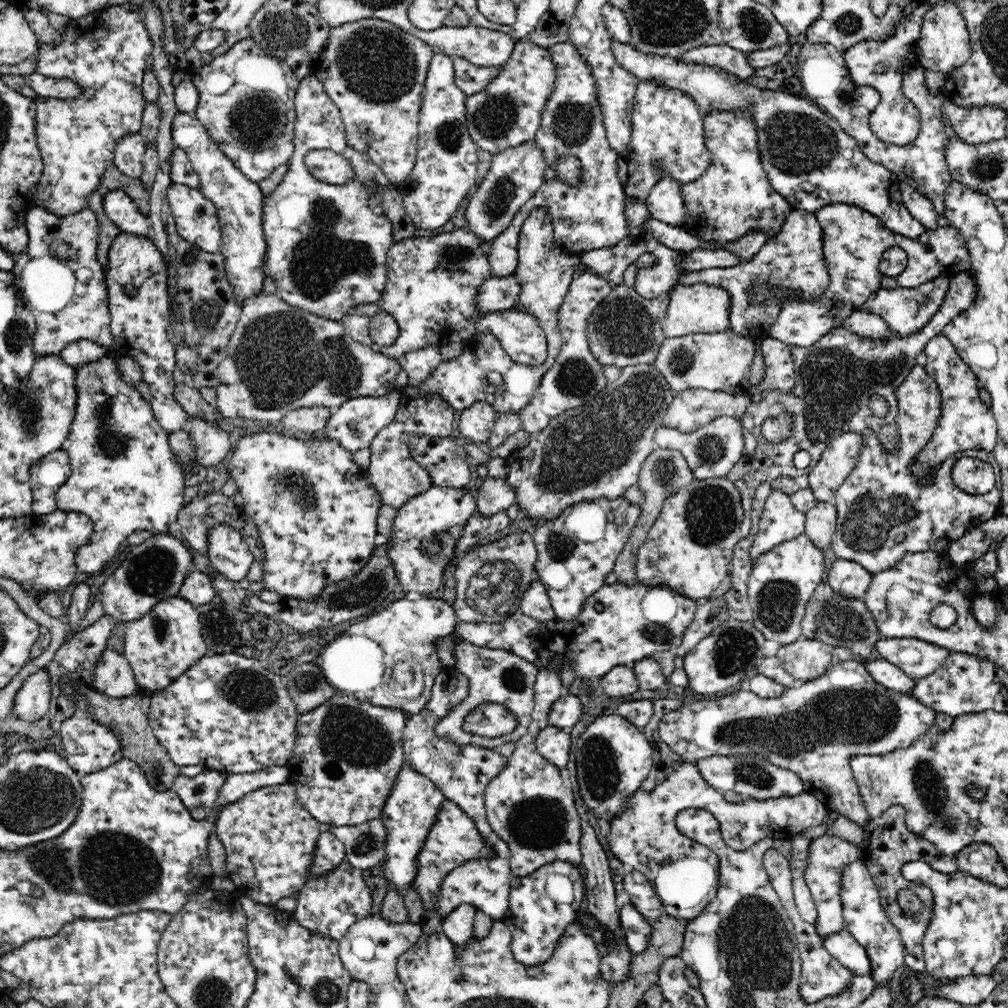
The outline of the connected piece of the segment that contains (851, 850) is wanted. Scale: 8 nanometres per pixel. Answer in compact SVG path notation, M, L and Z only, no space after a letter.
M825 834L810 841L808 858L805 866L805 883L810 889L815 902L816 920L815 927L820 938L840 932L846 928L843 919L843 904L840 898L840 880L842 868L859 860L857 845L852 844L836 835Z

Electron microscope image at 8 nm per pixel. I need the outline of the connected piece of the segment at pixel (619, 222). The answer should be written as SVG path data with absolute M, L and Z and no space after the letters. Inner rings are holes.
M570 42L552 44L548 53L556 67L554 90L542 110L541 125L533 138L547 162L544 185L515 214L512 223L488 247L490 276L502 278L515 274L518 266L519 233L534 208L544 208L552 216L555 242L559 248L580 257L597 248L618 244L629 234L622 183L618 179L619 154L609 145L602 111L598 103L598 85L590 65ZM574 155L582 162L582 184L571 186L557 176L555 166L563 157Z

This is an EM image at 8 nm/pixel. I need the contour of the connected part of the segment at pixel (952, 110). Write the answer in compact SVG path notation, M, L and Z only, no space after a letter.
M943 94L943 116L949 120L953 132L966 144L986 144L990 140L1006 138L1006 110L999 106L964 108L954 104Z

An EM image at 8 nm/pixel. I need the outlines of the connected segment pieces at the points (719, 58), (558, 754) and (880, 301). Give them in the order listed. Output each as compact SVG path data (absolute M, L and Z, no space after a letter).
M712 45L693 48L678 58L686 64L707 64L725 70L728 74L734 74L740 79L746 80L754 76L754 73L760 75L760 70L750 66L745 54L731 46Z
M549 724L536 735L537 751L558 768L566 767L568 764L568 756L570 756L570 736L568 734L568 730L564 732L563 729Z
M938 277L926 281L917 288L902 288L894 286L892 289L880 288L861 308L862 311L881 316L890 325L894 335L898 337L913 335L919 328L930 322L932 315L935 315L940 306L947 298L950 279Z

